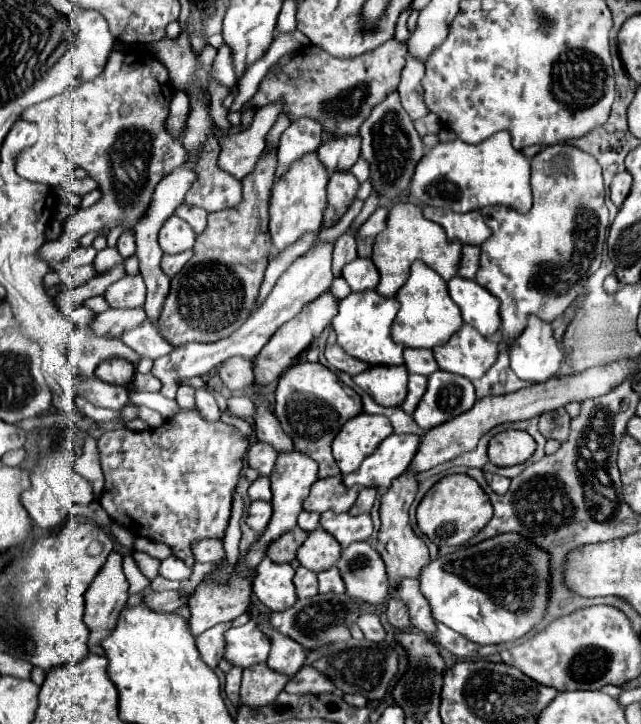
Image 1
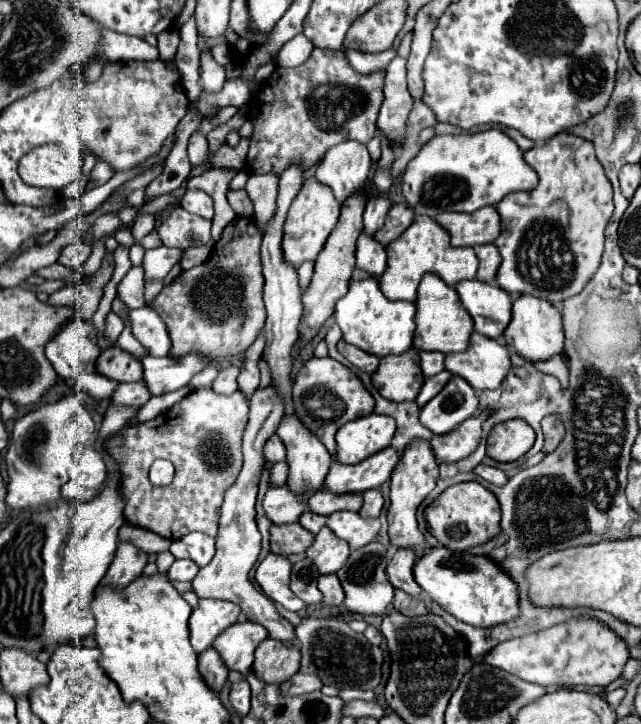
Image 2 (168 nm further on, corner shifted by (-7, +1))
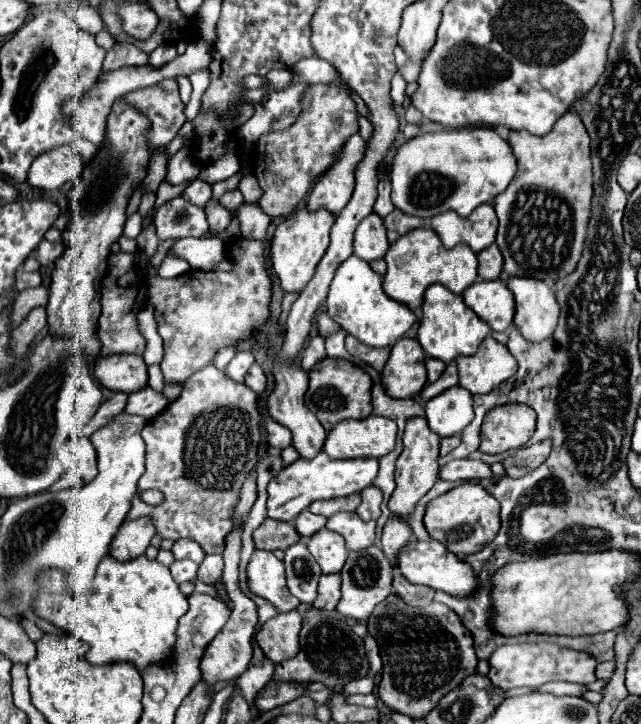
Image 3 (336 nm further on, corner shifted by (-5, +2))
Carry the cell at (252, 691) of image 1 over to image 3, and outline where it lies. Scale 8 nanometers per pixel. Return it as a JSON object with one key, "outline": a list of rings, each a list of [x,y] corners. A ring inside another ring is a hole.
{"outline":[[[291,610],[287,614],[279,614],[271,622],[265,622],[255,640],[267,660],[281,664],[299,652],[299,630],[301,616],[297,610]]]}

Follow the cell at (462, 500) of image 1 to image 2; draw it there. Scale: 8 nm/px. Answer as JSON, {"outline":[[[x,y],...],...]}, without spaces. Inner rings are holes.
{"outline":[[[471,481],[471,483],[459,483],[449,489],[445,489],[433,503],[425,507],[425,519],[429,525],[429,533],[447,549],[451,551],[467,551],[475,545],[481,545],[489,539],[493,539],[501,527],[501,511],[497,497],[485,489],[483,485]]]}

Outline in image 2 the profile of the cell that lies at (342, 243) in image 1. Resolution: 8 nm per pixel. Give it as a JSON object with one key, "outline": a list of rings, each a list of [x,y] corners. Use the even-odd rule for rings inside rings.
{"outline":[[[373,197],[367,201],[367,207],[365,207],[365,213],[363,213],[363,225],[365,225],[365,233],[373,235],[385,221],[385,215],[387,211],[391,209],[393,201],[389,197]]]}

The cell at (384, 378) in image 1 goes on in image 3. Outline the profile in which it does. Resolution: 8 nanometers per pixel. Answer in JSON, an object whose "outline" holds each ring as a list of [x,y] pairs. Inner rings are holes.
{"outline":[[[403,338],[391,346],[389,360],[381,372],[383,388],[389,396],[407,398],[417,396],[427,384],[425,352],[417,340]]]}

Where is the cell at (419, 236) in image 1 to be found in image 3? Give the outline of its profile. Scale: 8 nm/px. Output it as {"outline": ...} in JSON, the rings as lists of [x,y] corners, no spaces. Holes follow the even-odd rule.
{"outline":[[[415,228],[407,232],[405,236],[399,236],[395,240],[387,254],[387,274],[383,278],[383,290],[389,298],[395,298],[397,302],[407,304],[411,310],[419,308],[423,302],[423,292],[431,284],[443,284],[453,294],[463,294],[465,288],[469,288],[477,280],[477,256],[467,244],[459,244],[451,250],[443,248],[439,236],[433,232],[433,228]]]}

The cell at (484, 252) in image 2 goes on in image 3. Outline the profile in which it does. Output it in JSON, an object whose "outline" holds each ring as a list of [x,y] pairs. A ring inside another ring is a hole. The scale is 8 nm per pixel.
{"outline":[[[491,244],[489,248],[481,250],[477,254],[479,260],[479,280],[497,280],[503,270],[503,256],[497,248],[497,244]]]}

